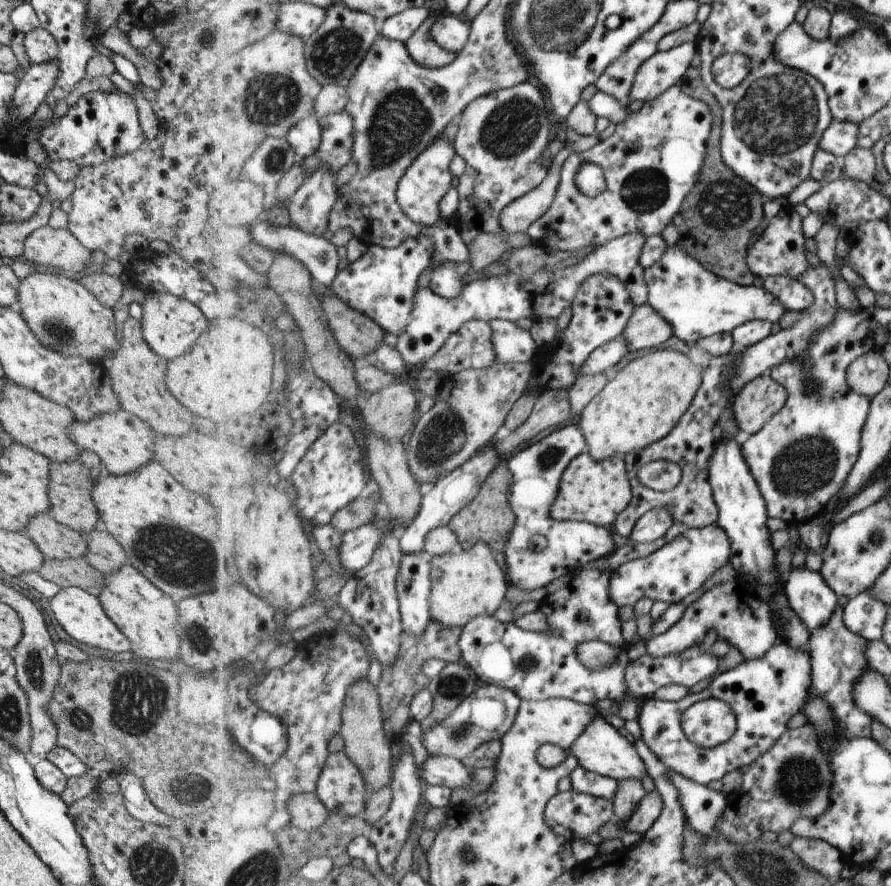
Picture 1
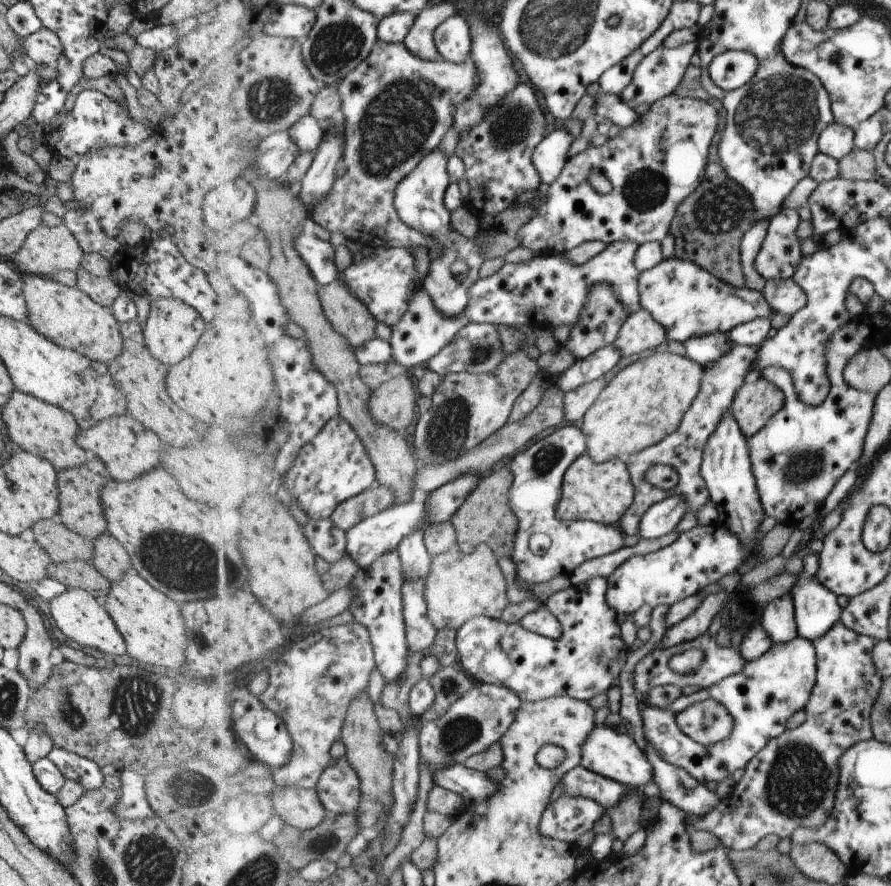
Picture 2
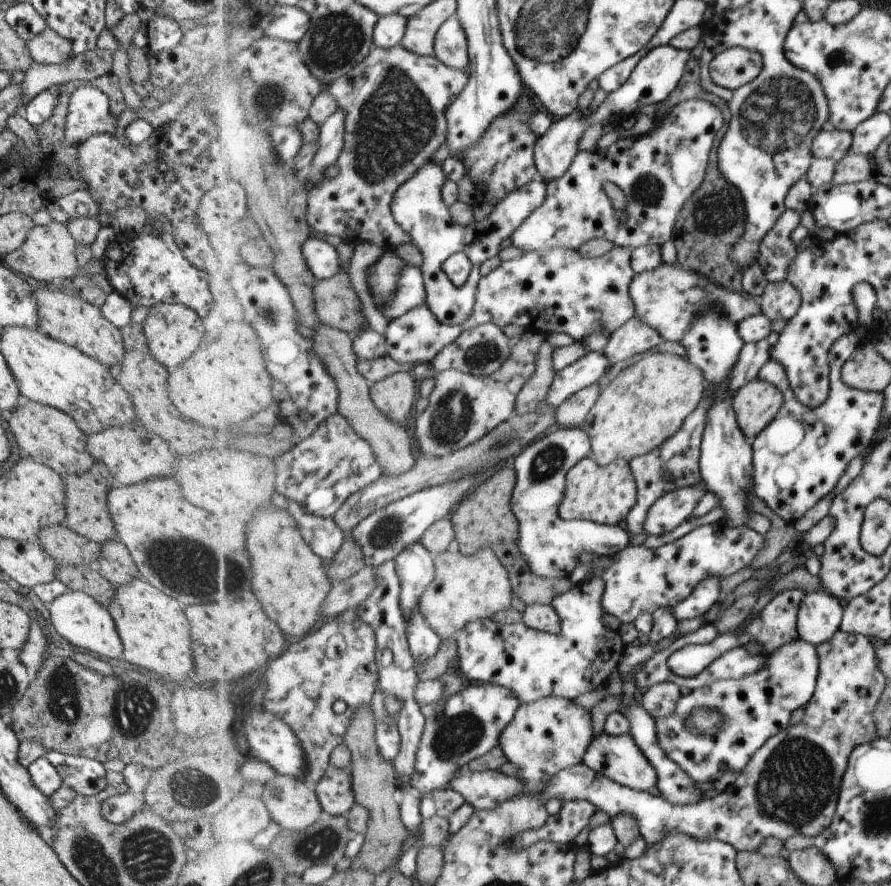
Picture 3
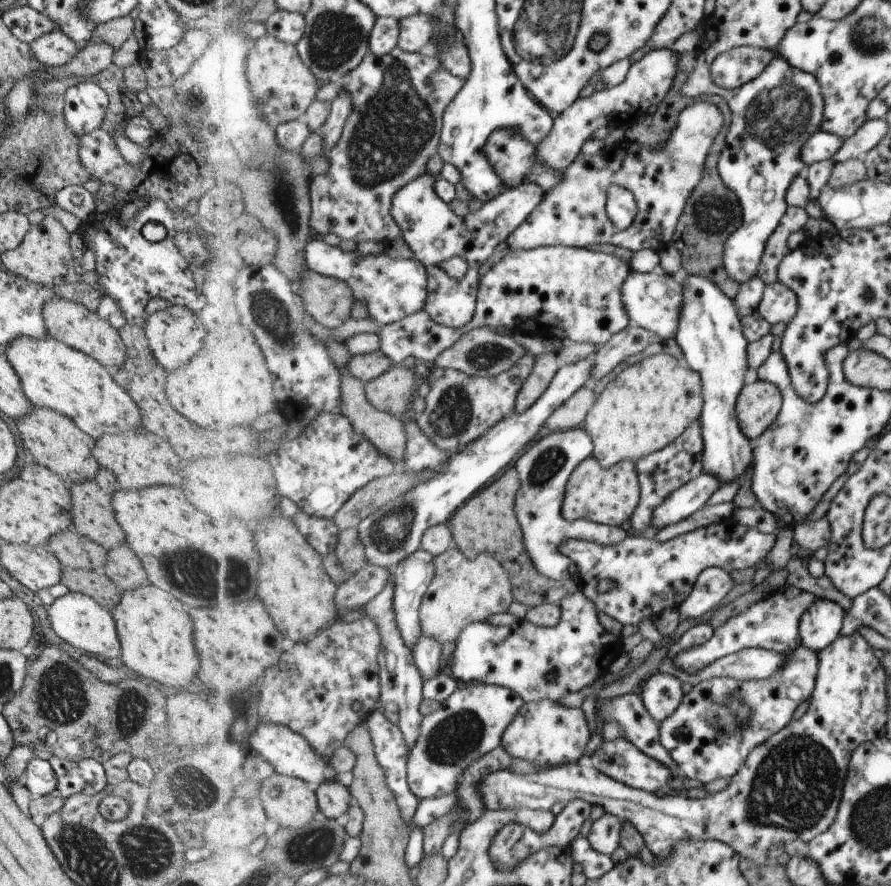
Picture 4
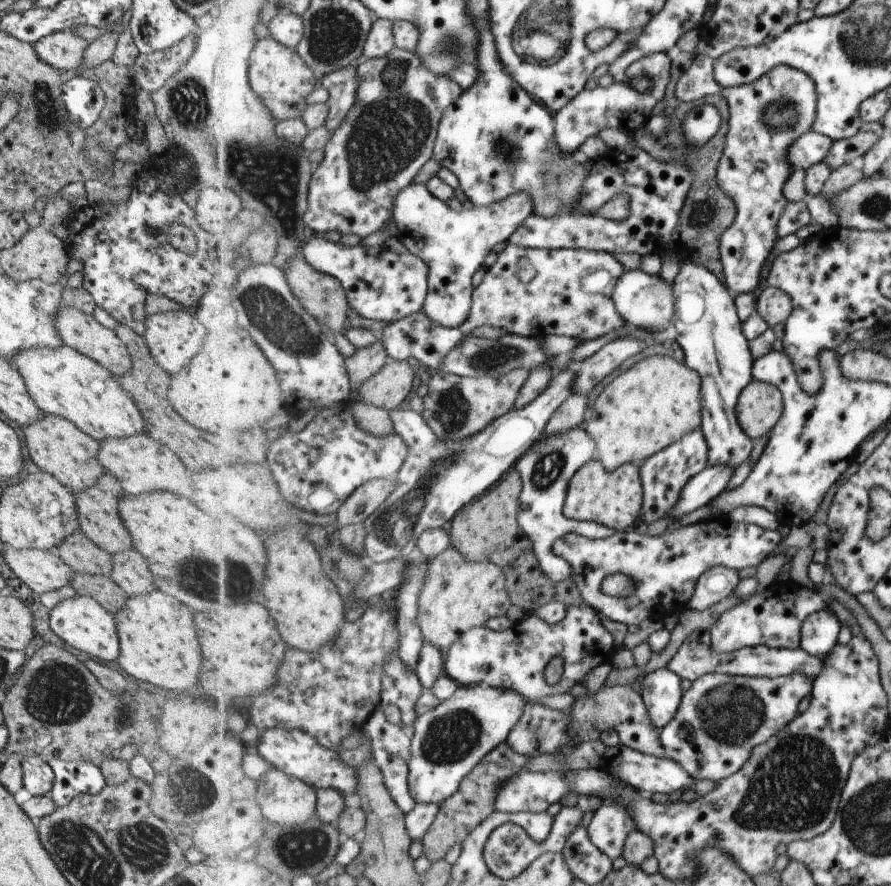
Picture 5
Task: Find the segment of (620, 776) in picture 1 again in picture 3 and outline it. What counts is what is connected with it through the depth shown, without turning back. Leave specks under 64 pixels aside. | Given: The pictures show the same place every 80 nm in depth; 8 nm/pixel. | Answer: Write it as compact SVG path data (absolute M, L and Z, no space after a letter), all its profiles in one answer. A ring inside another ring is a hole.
M603 732L601 736L594 737L588 752L585 754L584 764L611 778L618 784L637 791L647 791L659 784L657 768L653 766L649 758L641 751L641 748L637 746L636 741L631 738L631 733L611 736L611 734Z

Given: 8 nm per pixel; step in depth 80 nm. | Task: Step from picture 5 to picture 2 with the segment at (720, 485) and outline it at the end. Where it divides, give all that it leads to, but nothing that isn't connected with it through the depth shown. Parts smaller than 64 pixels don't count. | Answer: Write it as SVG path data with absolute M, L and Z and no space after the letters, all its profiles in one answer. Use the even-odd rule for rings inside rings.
M685 496L664 498L661 503L655 504L641 520L641 539L653 539L674 534L681 520L688 510Z

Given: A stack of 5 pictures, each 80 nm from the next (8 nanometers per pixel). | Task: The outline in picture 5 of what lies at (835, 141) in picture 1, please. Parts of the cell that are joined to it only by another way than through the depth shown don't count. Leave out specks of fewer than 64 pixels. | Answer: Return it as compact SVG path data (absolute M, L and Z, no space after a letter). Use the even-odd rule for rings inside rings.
M809 131L796 139L789 149L788 161L793 169L805 169L826 160L835 140L830 136Z

